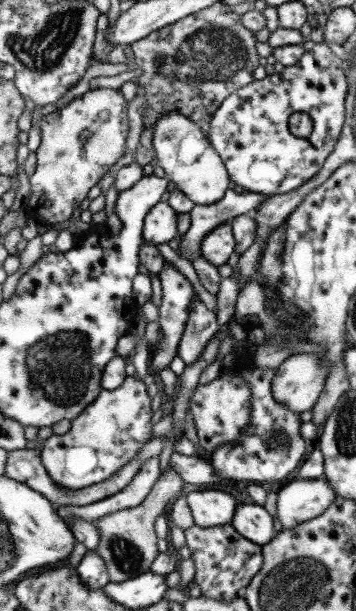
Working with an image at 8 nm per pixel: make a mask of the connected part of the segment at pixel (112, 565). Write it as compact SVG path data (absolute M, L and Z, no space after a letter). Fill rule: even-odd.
M166 466L166 471L160 474L157 482L138 506L116 510L94 520L94 527L98 529L98 546L94 551L102 558L110 582L124 582L149 571L152 560L159 553L156 549L154 520L162 513L168 500L180 491L183 483L181 477L173 472L173 468Z

